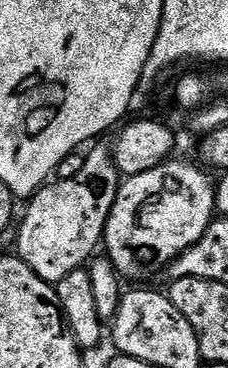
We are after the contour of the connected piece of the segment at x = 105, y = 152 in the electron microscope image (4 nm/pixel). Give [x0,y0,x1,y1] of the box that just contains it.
[17,141,121,285]

